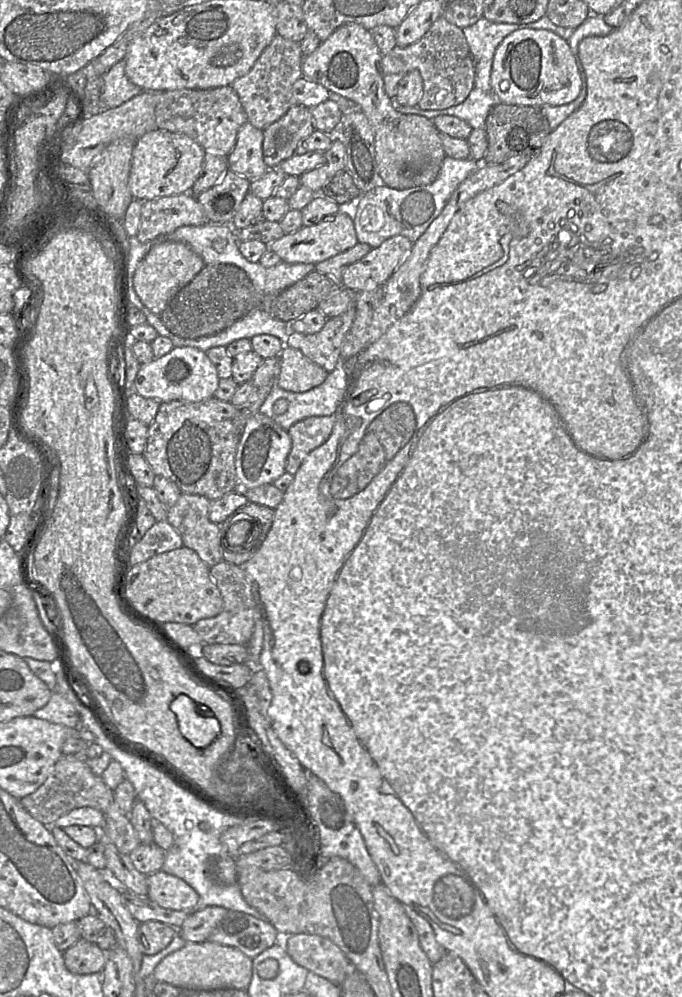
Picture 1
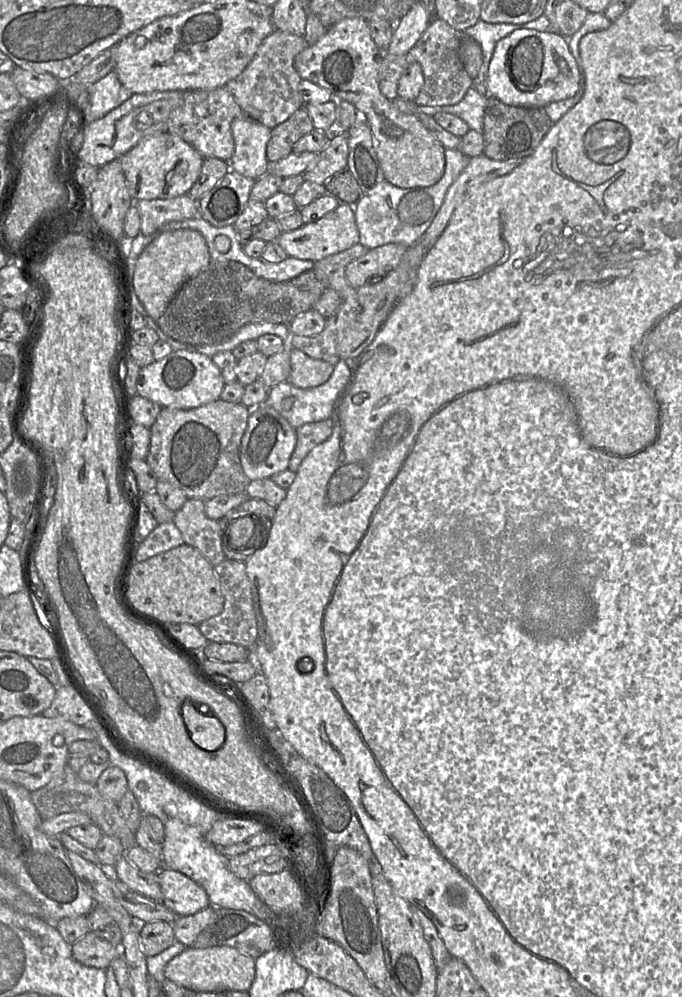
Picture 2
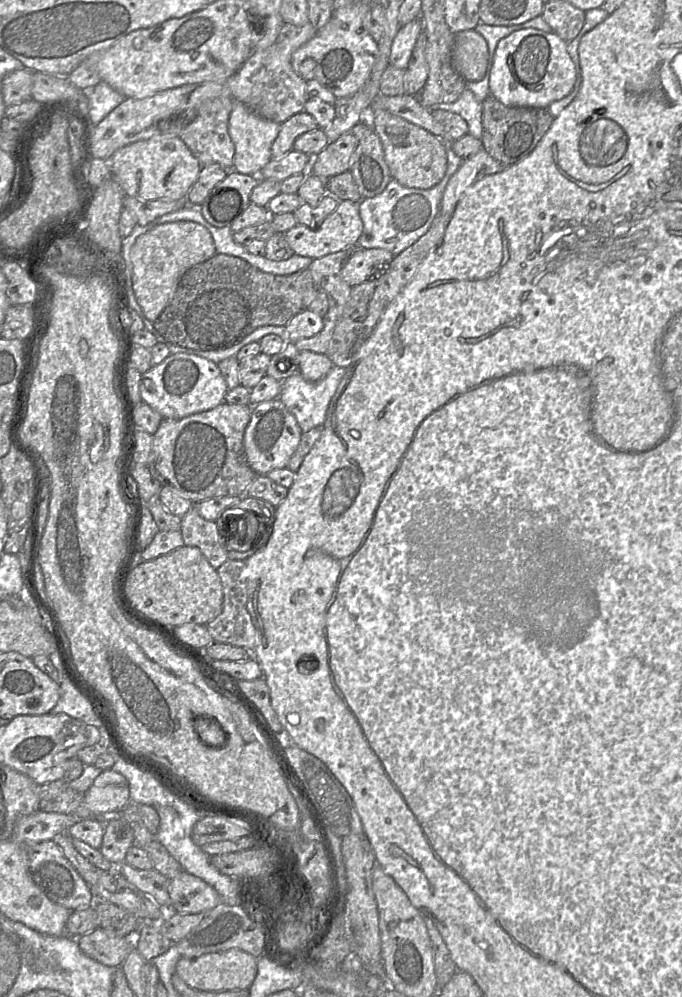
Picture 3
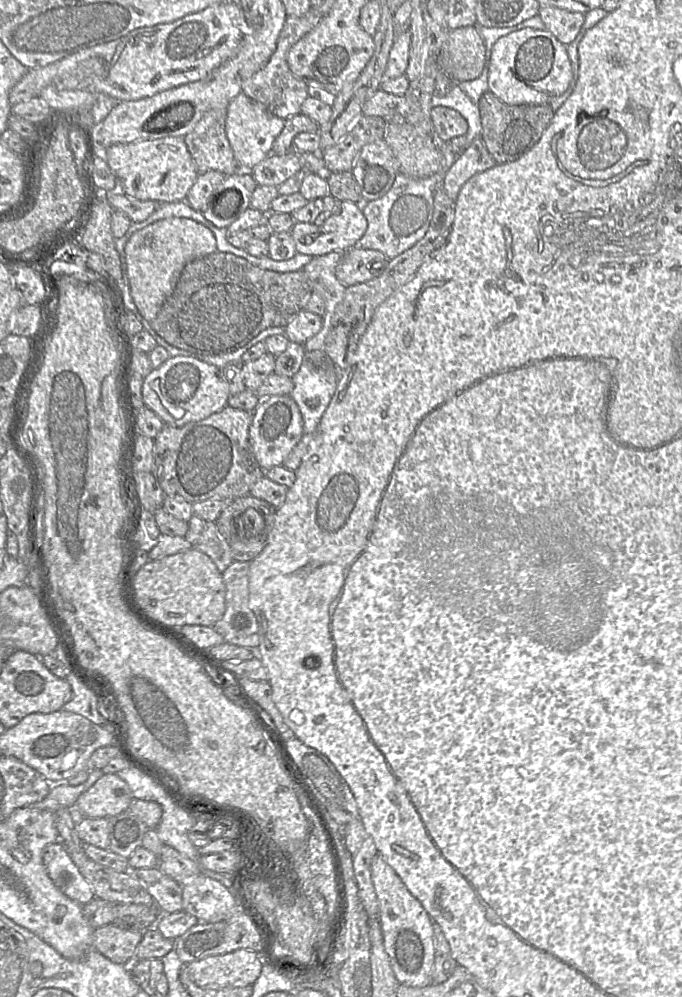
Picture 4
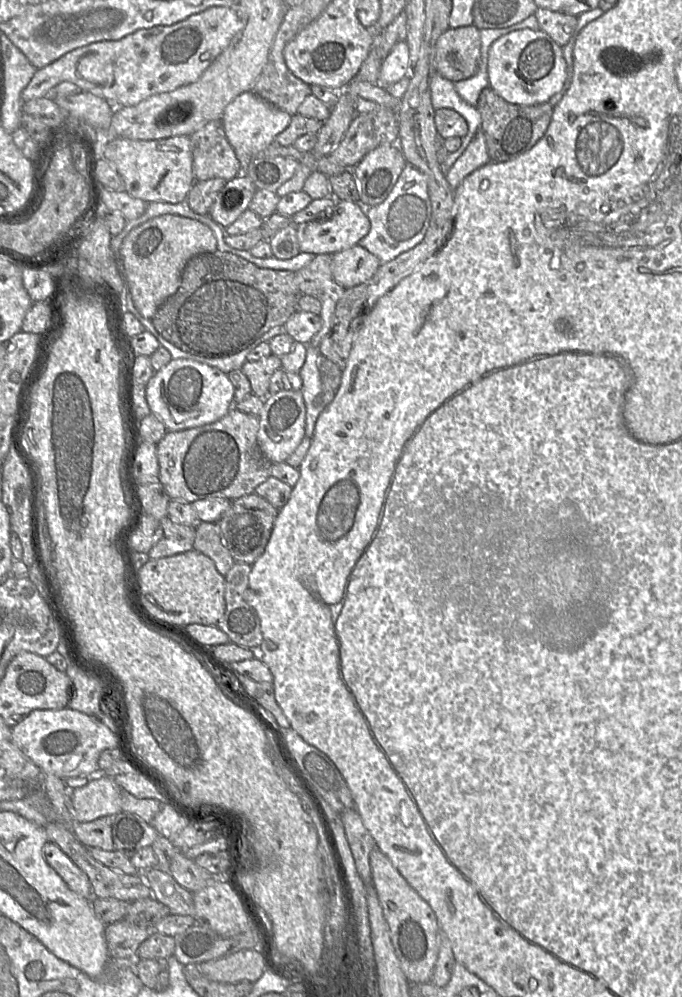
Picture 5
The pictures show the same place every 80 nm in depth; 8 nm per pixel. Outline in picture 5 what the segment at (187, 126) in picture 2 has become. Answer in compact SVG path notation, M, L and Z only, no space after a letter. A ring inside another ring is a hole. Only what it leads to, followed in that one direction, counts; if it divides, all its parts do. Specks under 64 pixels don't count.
M220 119L208 122L189 137L195 181L213 178L229 181L242 173L242 162L229 143Z

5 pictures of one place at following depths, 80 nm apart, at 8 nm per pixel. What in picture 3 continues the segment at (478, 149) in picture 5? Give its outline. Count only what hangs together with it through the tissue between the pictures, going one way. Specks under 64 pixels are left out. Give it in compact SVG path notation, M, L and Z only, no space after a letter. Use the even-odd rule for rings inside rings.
M484 148L464 159L449 179L440 204L440 214L452 216L464 191L485 176L498 173L510 165L503 165Z

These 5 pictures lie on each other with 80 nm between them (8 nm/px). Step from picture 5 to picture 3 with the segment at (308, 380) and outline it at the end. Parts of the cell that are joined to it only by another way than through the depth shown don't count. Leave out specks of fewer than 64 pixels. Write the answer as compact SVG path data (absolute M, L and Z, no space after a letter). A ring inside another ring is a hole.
M334 365L329 373L317 382L305 380L299 371L281 382L282 389L278 398L295 416L302 432L307 432L312 428L324 425L330 401L336 393L345 372L346 368Z

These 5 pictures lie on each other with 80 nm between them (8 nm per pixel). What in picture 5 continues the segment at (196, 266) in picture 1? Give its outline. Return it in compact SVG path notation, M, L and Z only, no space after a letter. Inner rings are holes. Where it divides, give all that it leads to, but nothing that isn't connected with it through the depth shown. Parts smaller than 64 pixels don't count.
M179 215L157 216L131 230L121 245L129 290L137 310L152 319L158 308L174 295L186 263L194 256L217 251L217 240L205 224Z

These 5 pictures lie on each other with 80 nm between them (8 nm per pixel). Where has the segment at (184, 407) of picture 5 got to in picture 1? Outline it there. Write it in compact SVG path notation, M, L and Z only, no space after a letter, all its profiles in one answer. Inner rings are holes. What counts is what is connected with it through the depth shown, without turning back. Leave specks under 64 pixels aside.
M174 347L166 355L141 364L134 383L135 391L143 397L159 402L199 402L214 396L220 378L217 368L205 351L195 347Z

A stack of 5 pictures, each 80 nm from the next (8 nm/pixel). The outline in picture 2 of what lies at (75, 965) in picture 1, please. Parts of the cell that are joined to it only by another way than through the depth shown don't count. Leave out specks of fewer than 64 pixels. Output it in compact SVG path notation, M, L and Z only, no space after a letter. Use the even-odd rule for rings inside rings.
M88 932L72 945L72 955L85 966L106 970L121 955L121 950L120 947Z

